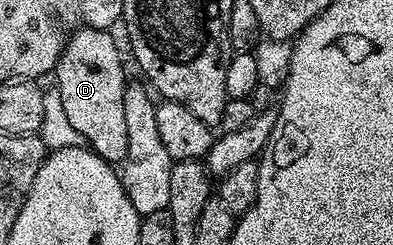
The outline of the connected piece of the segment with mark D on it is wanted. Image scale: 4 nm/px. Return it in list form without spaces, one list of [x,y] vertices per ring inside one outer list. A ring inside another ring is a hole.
[[[80,26],[77,32],[67,37],[64,51],[60,54],[60,61],[56,63],[54,77],[56,76],[55,91],[62,98],[62,110],[66,110],[66,118],[70,118],[70,126],[74,126],[77,137],[92,151],[97,152],[109,164],[119,165],[126,158],[126,117],[122,111],[122,94],[126,77],[124,77],[124,64],[120,61],[120,48],[111,35],[111,31],[103,28],[90,28]]]

